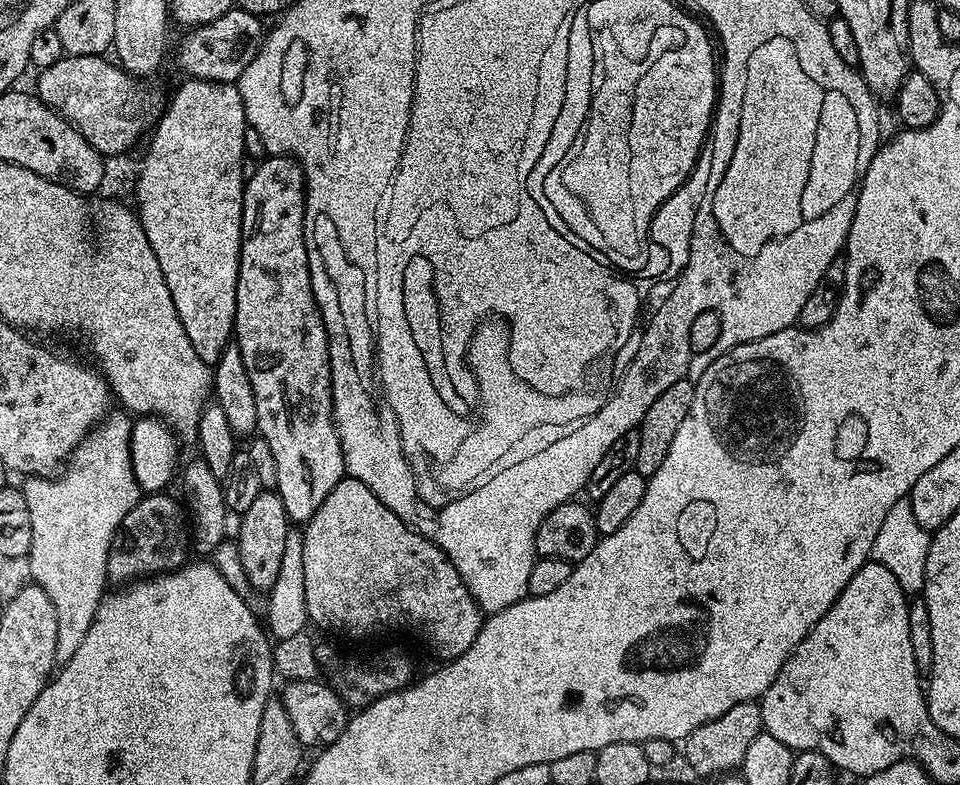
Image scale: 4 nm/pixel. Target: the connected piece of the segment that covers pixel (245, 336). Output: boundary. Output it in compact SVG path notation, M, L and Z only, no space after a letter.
M268 156L255 166L244 186L234 344L241 350L253 386L259 439L270 442L278 466L275 491L286 506L289 521L307 522L346 473L342 446L332 421L328 332L316 307L304 245L305 167L294 156Z

